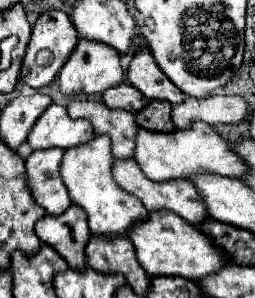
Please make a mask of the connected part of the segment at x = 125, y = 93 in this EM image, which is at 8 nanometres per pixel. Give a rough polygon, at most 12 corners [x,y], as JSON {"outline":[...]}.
{"outline":[[121,84],[103,94],[111,110],[137,114],[149,100],[133,86]]}

